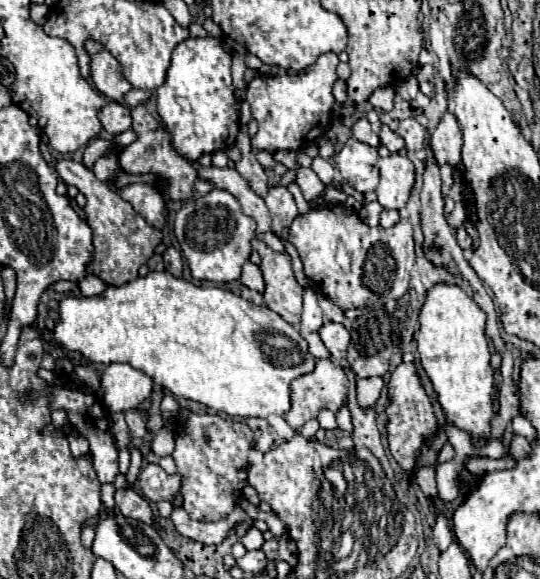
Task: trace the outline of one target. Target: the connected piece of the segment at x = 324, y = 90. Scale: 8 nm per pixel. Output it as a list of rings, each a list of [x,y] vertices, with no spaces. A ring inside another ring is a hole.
[[[325,52],[319,56],[319,60],[307,72],[281,74],[281,76],[257,76],[253,82],[249,82],[245,100],[251,104],[251,114],[259,122],[259,132],[251,140],[253,152],[257,152],[257,150],[269,150],[269,152],[303,150],[327,132],[327,128],[331,124],[331,110],[335,106],[335,98],[333,98],[331,90],[333,90],[333,84],[337,80],[337,72],[335,72],[337,64],[339,64],[337,54]]]

